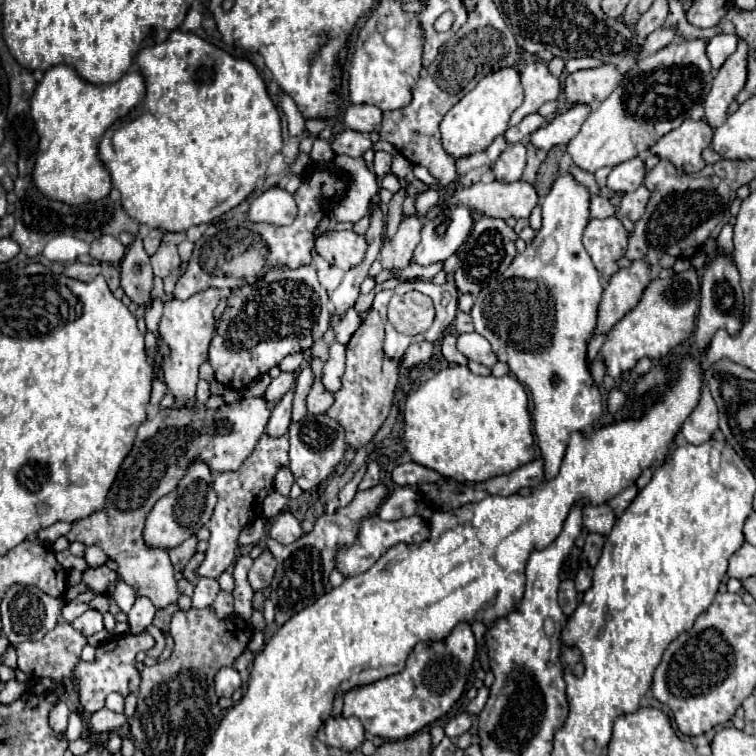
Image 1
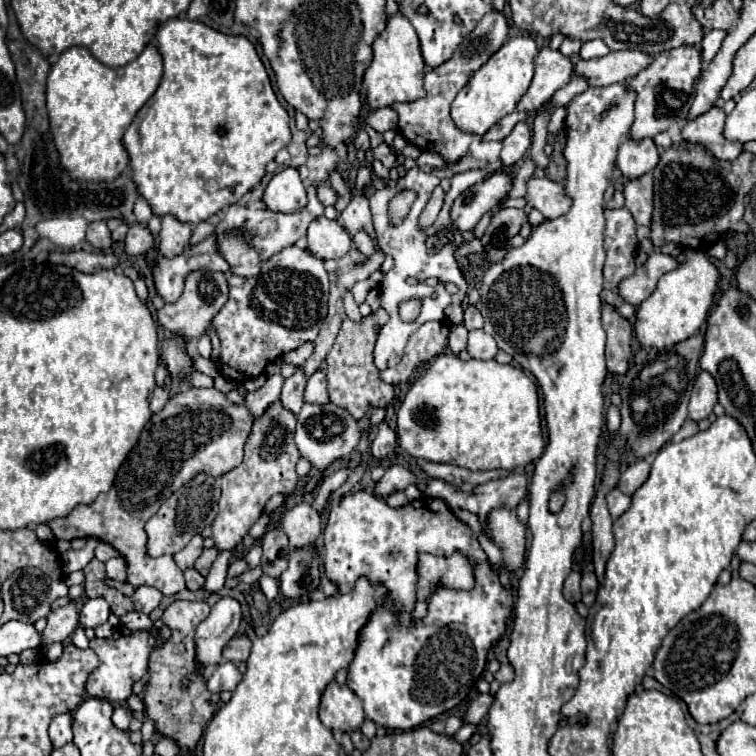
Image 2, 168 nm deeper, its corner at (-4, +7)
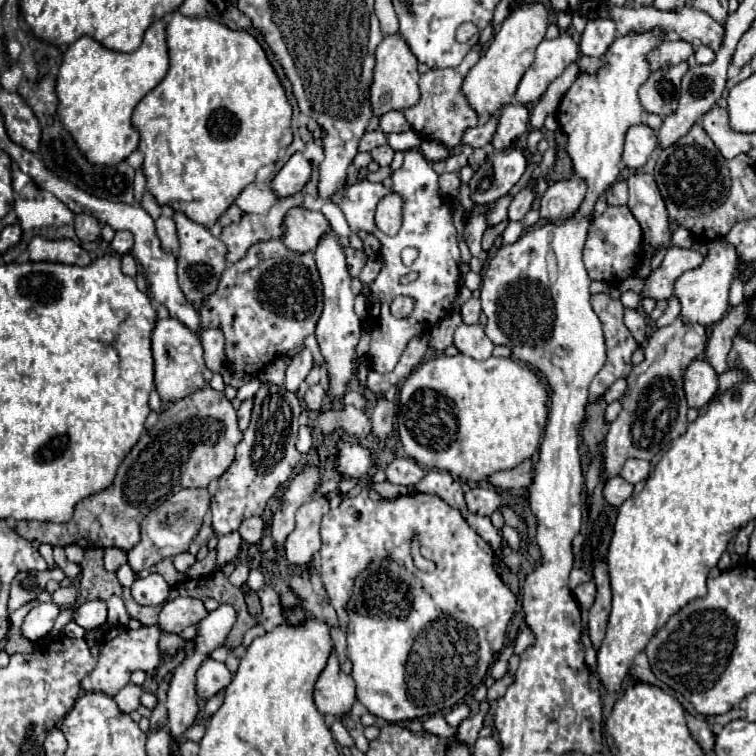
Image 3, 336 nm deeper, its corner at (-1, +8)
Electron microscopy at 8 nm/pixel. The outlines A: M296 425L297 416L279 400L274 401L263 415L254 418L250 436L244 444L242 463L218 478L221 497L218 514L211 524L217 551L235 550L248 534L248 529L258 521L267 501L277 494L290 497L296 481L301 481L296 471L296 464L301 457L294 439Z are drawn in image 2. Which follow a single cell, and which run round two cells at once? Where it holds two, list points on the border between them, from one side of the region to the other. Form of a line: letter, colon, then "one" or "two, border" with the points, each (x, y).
A: one

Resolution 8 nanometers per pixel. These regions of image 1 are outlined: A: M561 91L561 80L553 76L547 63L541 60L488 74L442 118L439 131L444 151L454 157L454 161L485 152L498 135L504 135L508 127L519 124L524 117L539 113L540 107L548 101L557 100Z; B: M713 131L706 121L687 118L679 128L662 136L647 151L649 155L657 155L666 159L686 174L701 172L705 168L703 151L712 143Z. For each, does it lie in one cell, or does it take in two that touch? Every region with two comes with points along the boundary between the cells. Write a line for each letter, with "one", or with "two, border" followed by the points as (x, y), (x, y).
A: two, border (520, 68), (518, 73), (523, 98), (519, 106), (509, 117), (509, 126)
B: one

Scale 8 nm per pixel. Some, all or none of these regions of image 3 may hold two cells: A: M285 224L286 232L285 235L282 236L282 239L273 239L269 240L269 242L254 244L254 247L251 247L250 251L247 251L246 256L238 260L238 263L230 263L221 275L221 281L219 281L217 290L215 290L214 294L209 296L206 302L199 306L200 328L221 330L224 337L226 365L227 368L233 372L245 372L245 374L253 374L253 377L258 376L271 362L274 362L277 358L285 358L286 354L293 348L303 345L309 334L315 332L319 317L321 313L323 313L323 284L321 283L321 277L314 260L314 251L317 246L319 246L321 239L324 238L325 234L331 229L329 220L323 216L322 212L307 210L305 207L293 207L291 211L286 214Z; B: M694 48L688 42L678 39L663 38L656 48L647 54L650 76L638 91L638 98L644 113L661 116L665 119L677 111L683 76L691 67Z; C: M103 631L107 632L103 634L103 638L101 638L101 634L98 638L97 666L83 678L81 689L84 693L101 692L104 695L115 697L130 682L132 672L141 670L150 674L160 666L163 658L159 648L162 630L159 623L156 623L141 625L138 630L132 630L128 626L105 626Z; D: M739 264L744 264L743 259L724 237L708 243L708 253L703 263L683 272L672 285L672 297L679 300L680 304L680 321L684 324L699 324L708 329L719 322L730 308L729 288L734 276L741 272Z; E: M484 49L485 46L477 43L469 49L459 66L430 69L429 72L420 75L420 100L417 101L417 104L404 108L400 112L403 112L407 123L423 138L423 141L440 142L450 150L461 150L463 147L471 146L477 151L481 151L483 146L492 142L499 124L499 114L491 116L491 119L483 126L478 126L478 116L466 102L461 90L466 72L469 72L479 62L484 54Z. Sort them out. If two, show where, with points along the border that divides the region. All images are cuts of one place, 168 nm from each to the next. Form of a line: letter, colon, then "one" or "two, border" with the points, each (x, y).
A: two, border (282, 239), (282, 242), (292, 251), (299, 253), (313, 251)
B: two, border (690, 60), (683, 60), (650, 72)
C: one
D: one
E: two, border (477, 126), (469, 127), (464, 132), (461, 138), (463, 146)

